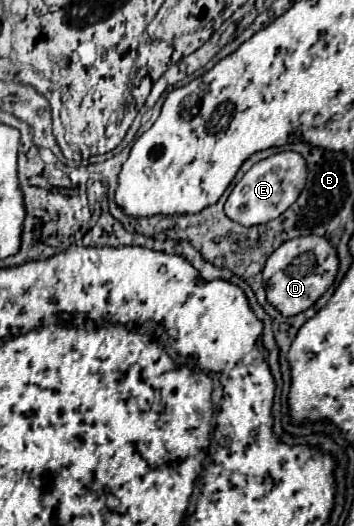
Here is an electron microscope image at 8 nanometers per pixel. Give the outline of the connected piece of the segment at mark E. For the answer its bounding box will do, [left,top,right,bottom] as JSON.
[225,151,307,227]

